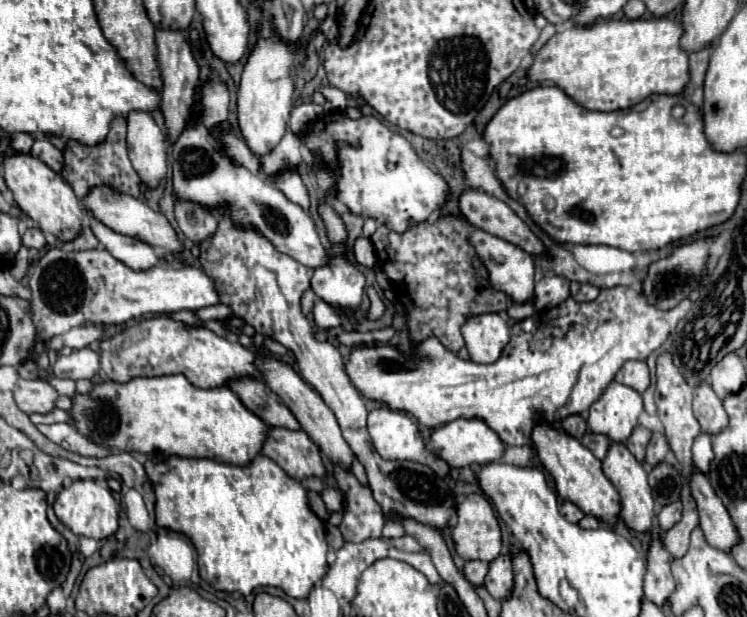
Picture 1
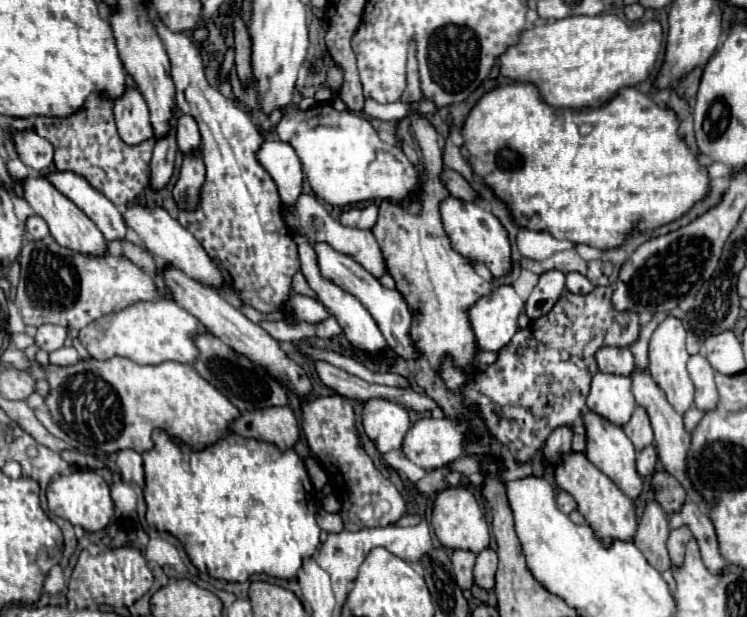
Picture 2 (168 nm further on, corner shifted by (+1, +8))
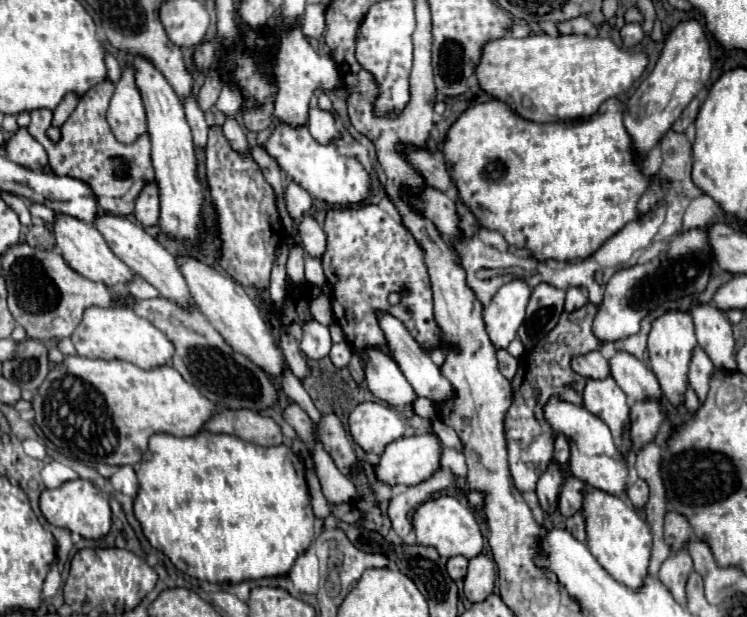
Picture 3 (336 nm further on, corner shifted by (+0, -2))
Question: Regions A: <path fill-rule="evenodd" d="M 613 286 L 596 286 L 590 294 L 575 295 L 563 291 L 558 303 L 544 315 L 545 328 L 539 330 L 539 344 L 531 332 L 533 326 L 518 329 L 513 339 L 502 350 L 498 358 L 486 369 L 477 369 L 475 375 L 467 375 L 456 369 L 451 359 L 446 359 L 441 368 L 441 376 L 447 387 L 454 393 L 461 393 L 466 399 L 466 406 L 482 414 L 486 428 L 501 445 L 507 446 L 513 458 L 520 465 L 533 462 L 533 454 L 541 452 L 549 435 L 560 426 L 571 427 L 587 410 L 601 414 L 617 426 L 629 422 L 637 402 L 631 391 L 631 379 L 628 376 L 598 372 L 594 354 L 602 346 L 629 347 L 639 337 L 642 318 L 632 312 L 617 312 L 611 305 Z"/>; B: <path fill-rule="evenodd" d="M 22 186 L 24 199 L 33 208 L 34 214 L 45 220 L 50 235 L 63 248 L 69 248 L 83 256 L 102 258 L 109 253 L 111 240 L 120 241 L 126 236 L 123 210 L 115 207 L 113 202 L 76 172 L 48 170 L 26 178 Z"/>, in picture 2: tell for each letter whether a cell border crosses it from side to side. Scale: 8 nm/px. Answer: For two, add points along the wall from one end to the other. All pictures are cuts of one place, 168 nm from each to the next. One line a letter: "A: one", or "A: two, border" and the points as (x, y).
A: two, border (597, 371), (590, 380), (589, 391), (585, 400), (587, 409)
B: two, border (44, 172), (44, 176), (61, 193), (66, 195), (109, 241)

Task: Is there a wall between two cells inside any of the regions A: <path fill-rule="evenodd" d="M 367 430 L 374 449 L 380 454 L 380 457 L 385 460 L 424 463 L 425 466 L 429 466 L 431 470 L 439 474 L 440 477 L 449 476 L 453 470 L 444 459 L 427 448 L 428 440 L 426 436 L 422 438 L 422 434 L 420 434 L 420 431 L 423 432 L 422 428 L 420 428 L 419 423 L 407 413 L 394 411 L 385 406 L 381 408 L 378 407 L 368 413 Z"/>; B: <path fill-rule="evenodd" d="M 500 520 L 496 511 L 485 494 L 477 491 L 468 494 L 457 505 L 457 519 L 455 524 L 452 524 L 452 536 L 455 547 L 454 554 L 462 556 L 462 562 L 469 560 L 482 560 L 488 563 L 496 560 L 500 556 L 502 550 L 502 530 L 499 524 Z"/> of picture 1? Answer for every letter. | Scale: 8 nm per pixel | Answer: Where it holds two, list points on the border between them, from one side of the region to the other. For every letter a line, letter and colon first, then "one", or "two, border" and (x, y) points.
A: one
B: one

